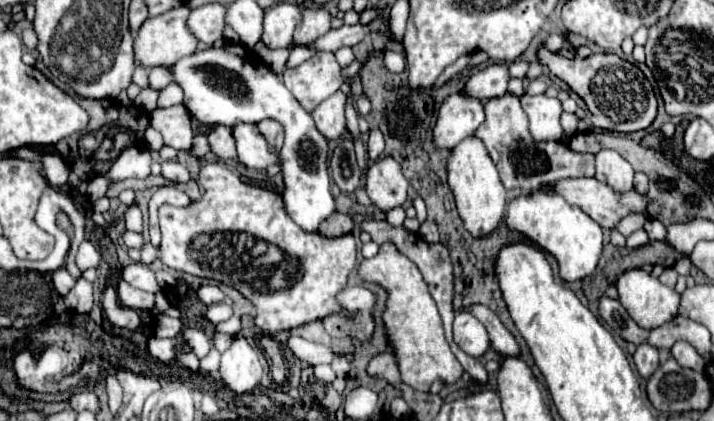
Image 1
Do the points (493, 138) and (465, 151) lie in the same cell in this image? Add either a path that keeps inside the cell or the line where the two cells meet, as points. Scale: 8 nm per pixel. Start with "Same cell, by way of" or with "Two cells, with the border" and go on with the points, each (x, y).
Two cells, with the border (473, 135), (484, 143), (488, 156), (498, 169), (504, 188), (511, 193)

